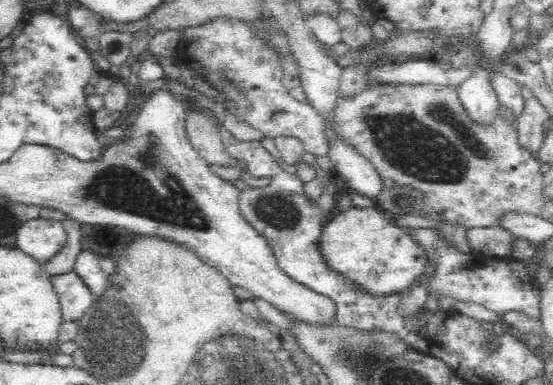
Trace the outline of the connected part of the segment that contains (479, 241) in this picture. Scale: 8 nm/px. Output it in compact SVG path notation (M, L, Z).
M501 226L474 228L468 230L468 240L475 254L498 256L502 259L516 259L518 238Z

